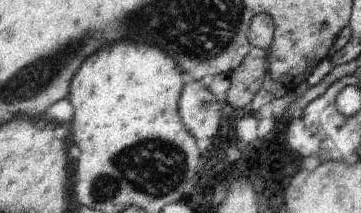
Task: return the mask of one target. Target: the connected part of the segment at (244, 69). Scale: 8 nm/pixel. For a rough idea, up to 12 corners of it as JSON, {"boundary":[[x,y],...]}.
{"boundary":[[250,47],[223,101],[246,107],[264,79],[266,51]]}

